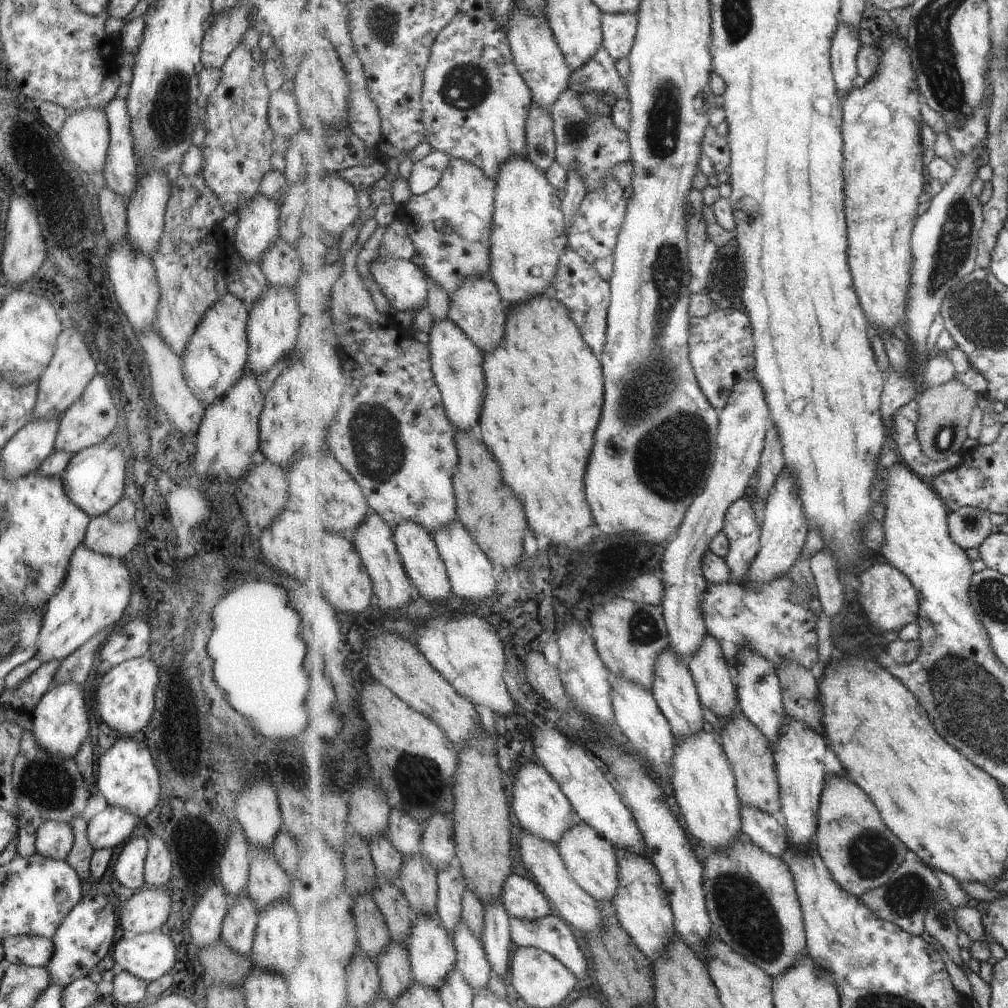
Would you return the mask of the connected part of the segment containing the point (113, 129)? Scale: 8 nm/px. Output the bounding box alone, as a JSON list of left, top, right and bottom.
[102,98,137,201]

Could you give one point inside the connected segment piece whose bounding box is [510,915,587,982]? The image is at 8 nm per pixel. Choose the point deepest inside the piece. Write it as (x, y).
(551, 934)

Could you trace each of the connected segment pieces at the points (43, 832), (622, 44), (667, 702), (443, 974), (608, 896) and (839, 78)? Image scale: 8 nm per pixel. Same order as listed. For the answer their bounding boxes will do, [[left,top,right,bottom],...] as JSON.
[[34,820,73,860],[602,13,639,60],[651,649,703,736],[409,914,457,990],[556,823,620,903],[832,21,862,100]]

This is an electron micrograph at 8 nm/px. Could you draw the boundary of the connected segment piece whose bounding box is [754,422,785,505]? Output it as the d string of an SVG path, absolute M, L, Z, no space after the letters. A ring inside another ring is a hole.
M774 422L768 429L768 437L766 438L764 454L760 461L759 480L757 488L754 489L755 495L759 497L764 504L767 504L777 478L781 476L785 466L785 454L783 454L783 443L780 430Z

